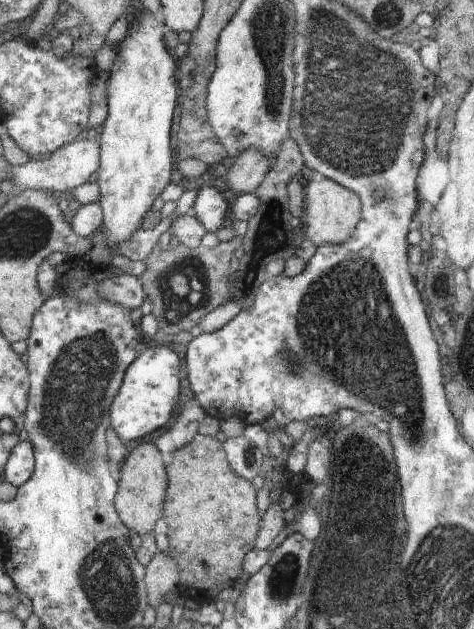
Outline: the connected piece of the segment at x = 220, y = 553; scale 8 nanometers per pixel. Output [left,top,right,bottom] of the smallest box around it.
[164,432,261,595]

